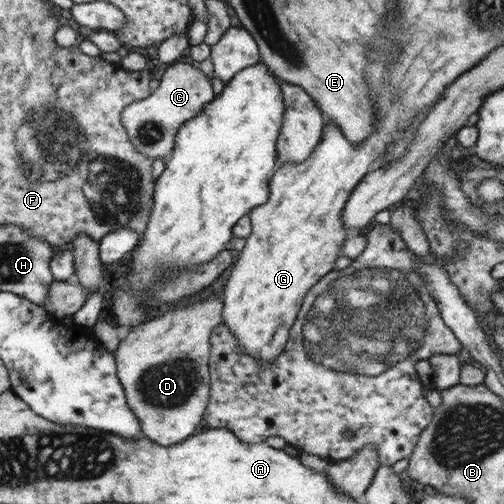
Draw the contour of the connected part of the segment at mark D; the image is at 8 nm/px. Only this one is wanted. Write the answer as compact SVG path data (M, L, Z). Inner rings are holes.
M217 298L196 300L187 307L174 307L163 316L129 330L112 352L115 358L119 358L119 378L123 378L123 386L127 386L127 402L131 402L130 409L135 410L143 436L161 446L186 441L185 438L191 437L201 422L210 394L210 338L222 316L221 302Z

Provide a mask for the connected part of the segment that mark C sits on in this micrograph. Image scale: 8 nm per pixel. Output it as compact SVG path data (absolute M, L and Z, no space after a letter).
M178 63L167 65L159 84L147 98L133 101L123 109L123 126L127 126L127 136L139 154L156 158L169 158L173 152L174 141L181 126L198 116L203 108L213 100L209 80L203 72L193 68L193 64Z

